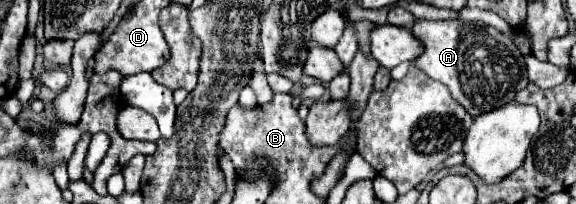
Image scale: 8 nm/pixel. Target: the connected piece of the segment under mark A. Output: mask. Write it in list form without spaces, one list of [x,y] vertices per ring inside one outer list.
[[[419,19],[413,25],[413,35],[425,45],[425,51],[415,59],[415,65],[431,79],[447,85],[451,97],[455,97],[471,117],[507,105],[507,101],[513,101],[517,91],[529,85],[523,55],[513,41],[495,27],[473,21]]]

